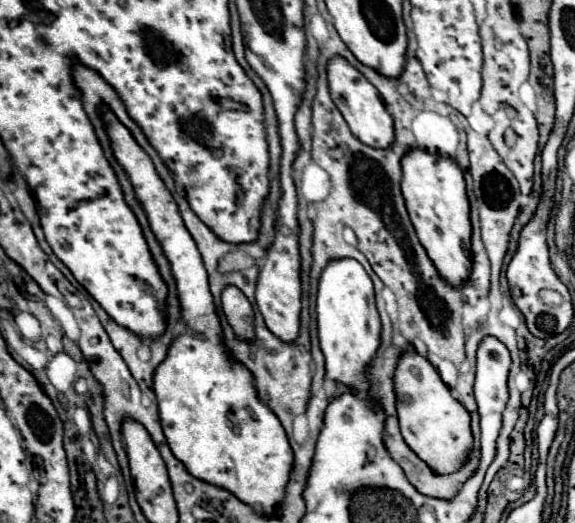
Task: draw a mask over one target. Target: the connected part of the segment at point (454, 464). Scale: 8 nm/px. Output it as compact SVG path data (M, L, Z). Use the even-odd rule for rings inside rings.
M407 351L397 365L395 393L399 425L405 443L431 467L433 473L451 475L459 471L473 451L471 421L463 405L453 399L449 387L441 381L435 367L421 355Z

